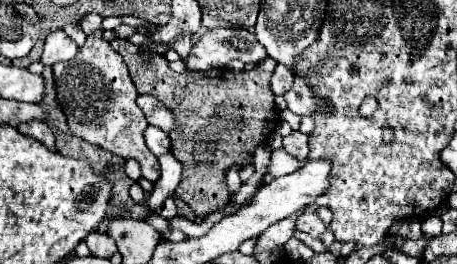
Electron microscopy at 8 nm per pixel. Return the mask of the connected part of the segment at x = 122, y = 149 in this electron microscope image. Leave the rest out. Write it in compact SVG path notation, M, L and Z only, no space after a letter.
M101 29L87 35L85 45L79 49L75 59L61 61L53 65L57 103L67 117L69 131L87 143L99 145L115 155L131 157L139 161L143 177L149 181L159 179L159 161L147 149L143 139L143 131L149 127L147 119L143 119L143 111L139 111L135 99L137 89L129 77L127 65L111 49L107 41L101 37Z

